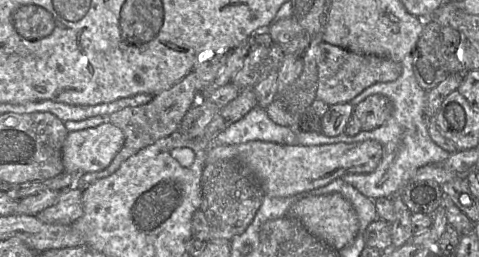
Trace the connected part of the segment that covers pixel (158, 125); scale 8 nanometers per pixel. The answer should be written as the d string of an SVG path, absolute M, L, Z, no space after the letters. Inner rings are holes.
M192 71L173 87L154 95L148 103L136 107L125 107L109 115L109 122L123 131L124 144L112 162L105 169L78 175L73 187L84 188L97 180L108 177L132 155L136 154L145 147L154 144L156 141L178 131L184 116L198 100L196 78Z

